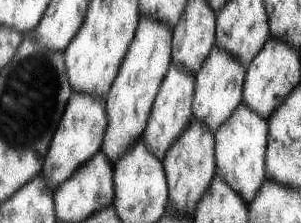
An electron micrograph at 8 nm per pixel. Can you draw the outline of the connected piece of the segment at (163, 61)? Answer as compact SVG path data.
M139 18L135 37L123 57L119 73L105 99L107 131L103 135L101 151L113 165L142 136L143 130L147 127L151 117L151 107L159 93L159 86L163 83L169 64L172 62L173 28L167 27L167 23L159 23L154 19Z

